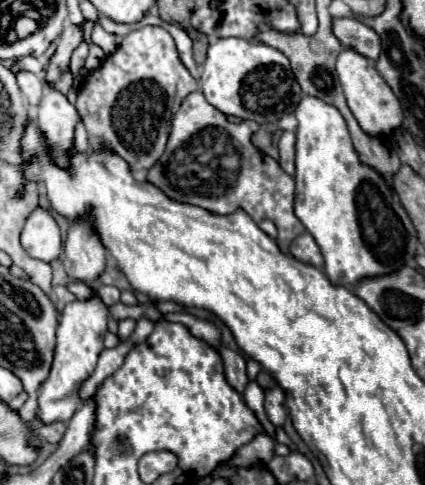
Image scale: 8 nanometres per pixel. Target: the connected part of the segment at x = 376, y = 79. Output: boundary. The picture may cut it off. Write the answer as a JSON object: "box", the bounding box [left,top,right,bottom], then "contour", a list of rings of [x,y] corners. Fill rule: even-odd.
{"box":[336,49,404,137],"contour":[[[344,49],[338,57],[336,73],[340,77],[348,107],[356,117],[358,125],[364,129],[364,133],[372,133],[372,137],[388,137],[394,129],[402,127],[404,113],[400,109],[400,101],[396,101],[396,95],[392,93],[392,89],[388,89],[388,83],[380,77],[370,59],[358,55],[352,49]]]}

